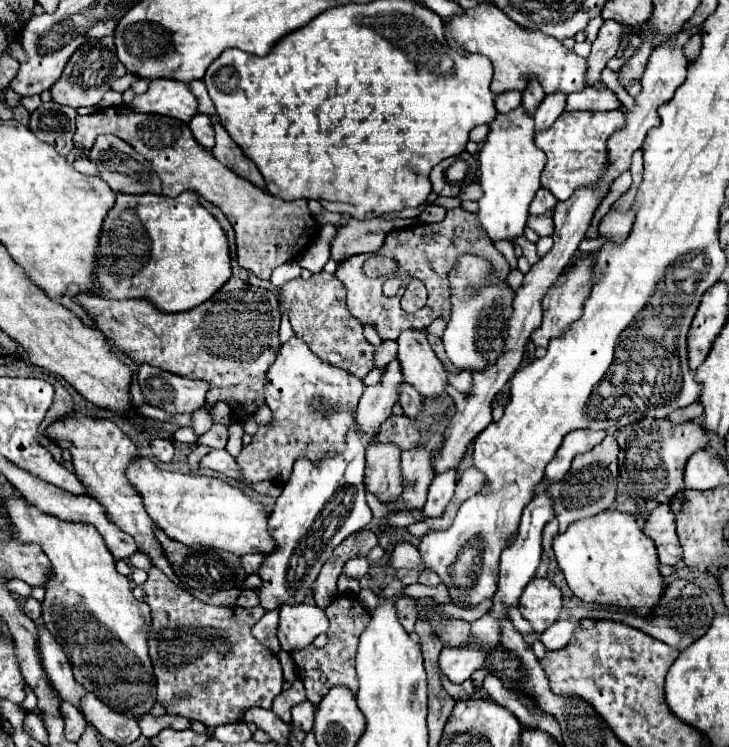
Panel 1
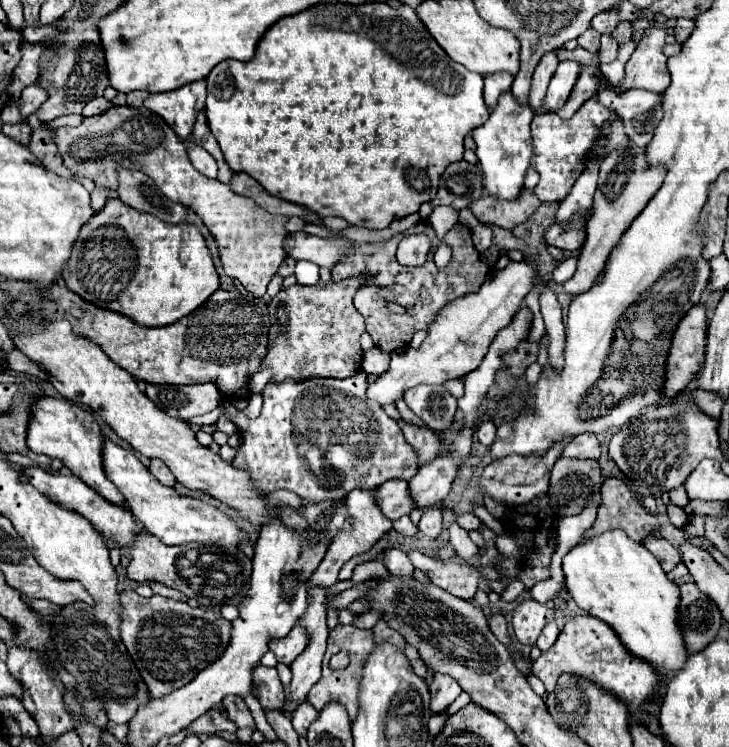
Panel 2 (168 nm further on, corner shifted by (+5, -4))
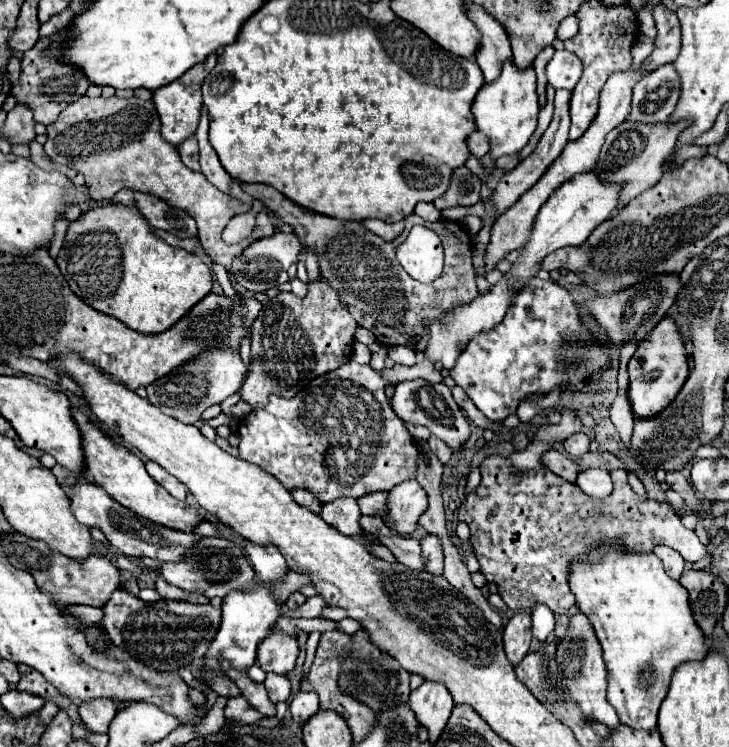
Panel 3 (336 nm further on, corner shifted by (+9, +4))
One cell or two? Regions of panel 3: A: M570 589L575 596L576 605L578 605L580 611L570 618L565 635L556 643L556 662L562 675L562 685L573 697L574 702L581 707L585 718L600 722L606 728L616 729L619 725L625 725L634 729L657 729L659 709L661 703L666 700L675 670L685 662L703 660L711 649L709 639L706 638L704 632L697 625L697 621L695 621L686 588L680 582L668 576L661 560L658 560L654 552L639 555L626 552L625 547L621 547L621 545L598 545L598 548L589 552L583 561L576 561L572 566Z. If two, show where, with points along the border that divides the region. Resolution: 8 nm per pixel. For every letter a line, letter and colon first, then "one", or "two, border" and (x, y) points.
A: two, border (580, 610), (589, 620), (600, 645), (607, 675), (606, 700), (615, 710), (620, 724)

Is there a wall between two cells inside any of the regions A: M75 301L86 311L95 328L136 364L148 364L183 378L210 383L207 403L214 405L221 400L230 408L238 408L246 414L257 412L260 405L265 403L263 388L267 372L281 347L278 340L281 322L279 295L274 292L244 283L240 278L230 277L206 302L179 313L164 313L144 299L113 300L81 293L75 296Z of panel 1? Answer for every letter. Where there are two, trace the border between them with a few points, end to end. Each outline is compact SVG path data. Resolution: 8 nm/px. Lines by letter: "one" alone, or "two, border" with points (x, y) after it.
A: one

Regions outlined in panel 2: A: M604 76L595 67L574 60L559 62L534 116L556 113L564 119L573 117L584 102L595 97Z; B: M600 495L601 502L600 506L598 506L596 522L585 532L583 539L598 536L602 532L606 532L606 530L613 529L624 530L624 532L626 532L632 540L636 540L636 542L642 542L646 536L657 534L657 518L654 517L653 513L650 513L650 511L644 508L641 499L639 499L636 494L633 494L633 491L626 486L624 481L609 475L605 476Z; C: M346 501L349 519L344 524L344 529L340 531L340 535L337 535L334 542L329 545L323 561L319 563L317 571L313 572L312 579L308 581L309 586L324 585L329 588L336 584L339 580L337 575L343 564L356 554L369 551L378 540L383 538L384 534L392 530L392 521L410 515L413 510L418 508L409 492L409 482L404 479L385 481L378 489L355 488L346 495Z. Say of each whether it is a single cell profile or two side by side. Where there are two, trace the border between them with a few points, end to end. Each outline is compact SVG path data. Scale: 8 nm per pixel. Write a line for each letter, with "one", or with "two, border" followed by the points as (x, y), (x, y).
A: two, border (582, 65), (570, 89), (568, 98), (556, 113)
B: one
C: two, border (377, 489), (376, 500), (379, 507), (383, 514), (391, 521)

